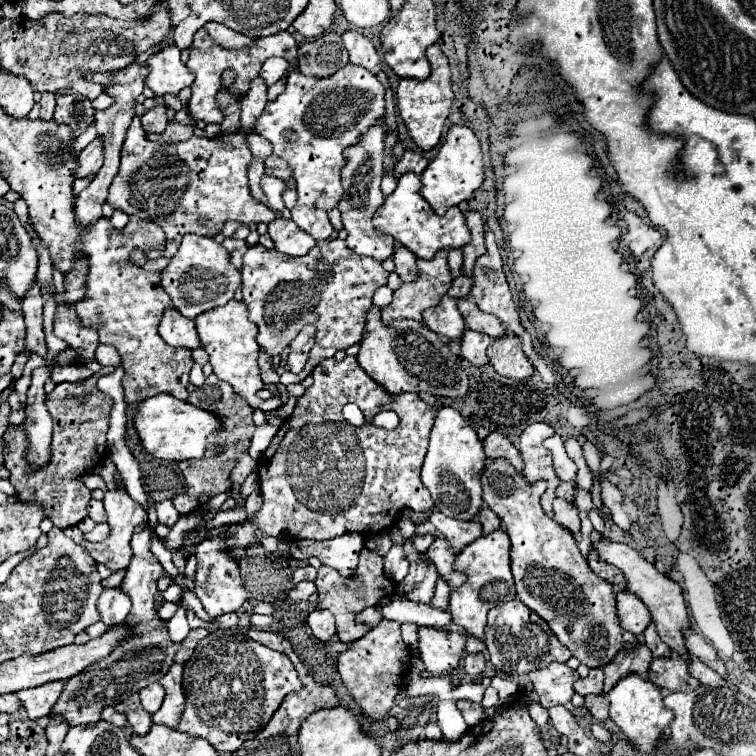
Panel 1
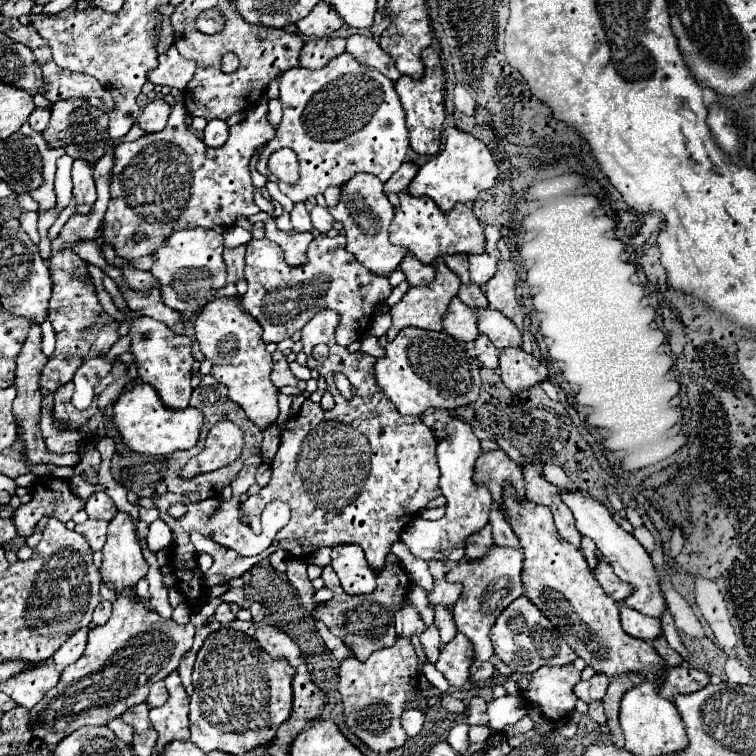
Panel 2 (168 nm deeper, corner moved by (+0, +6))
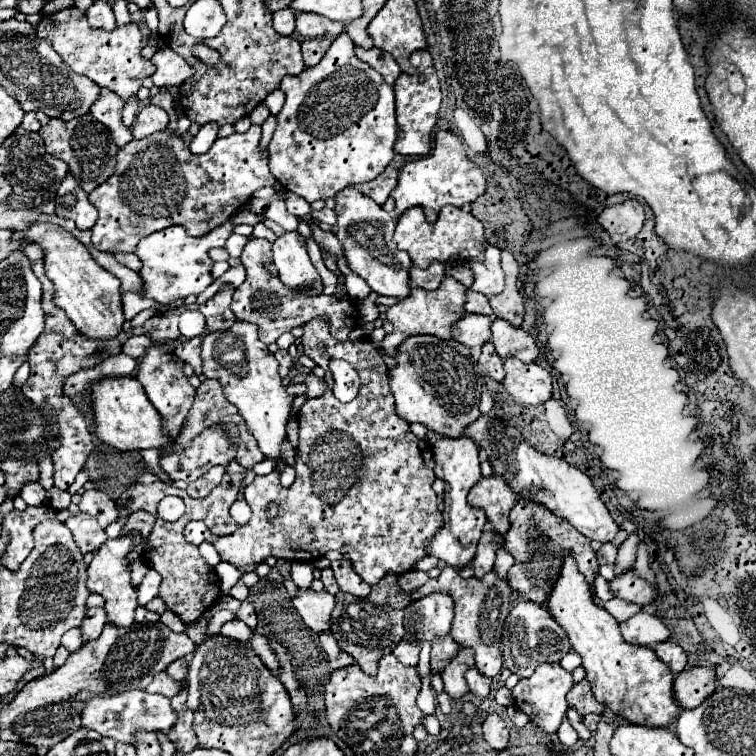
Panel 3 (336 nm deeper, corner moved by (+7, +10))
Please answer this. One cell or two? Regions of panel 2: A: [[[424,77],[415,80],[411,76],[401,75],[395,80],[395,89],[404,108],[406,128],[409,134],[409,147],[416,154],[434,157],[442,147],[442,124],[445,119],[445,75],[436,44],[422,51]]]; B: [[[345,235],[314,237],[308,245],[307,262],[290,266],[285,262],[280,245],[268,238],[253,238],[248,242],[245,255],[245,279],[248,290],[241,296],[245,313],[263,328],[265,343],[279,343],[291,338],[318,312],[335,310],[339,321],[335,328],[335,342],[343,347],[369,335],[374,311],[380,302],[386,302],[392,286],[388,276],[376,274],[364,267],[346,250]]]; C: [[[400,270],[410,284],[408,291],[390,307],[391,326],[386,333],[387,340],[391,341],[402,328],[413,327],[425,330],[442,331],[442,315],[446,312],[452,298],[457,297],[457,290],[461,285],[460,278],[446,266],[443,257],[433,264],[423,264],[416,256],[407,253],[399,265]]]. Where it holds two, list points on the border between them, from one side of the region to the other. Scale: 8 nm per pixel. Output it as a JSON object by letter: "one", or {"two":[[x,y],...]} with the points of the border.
{"A":"one","B":"one","C":{"two":[[433,264],[434,275],[431,280],[423,285],[410,287]]}}

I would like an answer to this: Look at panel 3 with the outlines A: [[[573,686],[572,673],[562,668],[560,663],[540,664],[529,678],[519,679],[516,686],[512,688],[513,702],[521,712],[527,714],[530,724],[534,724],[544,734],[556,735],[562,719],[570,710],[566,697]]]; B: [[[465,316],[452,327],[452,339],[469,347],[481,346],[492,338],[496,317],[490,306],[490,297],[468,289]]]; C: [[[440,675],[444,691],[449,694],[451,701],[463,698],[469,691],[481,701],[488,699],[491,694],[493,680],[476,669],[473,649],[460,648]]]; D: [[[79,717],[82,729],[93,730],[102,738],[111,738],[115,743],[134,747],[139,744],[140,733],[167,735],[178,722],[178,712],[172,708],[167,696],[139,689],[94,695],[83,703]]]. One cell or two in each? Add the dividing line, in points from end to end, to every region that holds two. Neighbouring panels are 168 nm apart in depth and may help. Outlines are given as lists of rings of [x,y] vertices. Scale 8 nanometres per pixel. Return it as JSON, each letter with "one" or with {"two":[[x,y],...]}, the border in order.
{"A":"one","B":{"two":[[466,313],[471,312],[493,316]]},"C":{"two":[[475,667],[471,667],[464,674],[470,690]]},"D":"one"}

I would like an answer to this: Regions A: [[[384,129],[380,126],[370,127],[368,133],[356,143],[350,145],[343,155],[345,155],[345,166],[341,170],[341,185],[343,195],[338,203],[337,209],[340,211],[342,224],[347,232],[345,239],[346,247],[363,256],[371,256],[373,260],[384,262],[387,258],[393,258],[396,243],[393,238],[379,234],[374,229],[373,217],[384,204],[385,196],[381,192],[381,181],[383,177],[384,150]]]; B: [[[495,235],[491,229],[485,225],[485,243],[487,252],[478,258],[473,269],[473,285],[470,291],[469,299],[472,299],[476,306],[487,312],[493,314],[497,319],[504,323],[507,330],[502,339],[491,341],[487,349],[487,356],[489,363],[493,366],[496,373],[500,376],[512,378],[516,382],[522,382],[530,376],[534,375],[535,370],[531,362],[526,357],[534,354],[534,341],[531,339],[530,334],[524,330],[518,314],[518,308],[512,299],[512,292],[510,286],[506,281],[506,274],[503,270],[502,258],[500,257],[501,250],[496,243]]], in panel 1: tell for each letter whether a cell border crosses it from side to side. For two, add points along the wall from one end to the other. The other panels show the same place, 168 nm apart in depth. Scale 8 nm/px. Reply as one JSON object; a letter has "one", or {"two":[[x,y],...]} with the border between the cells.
{"A":"one","B":{"two":[[507,333],[513,333],[519,338],[522,351],[525,354]]}}

